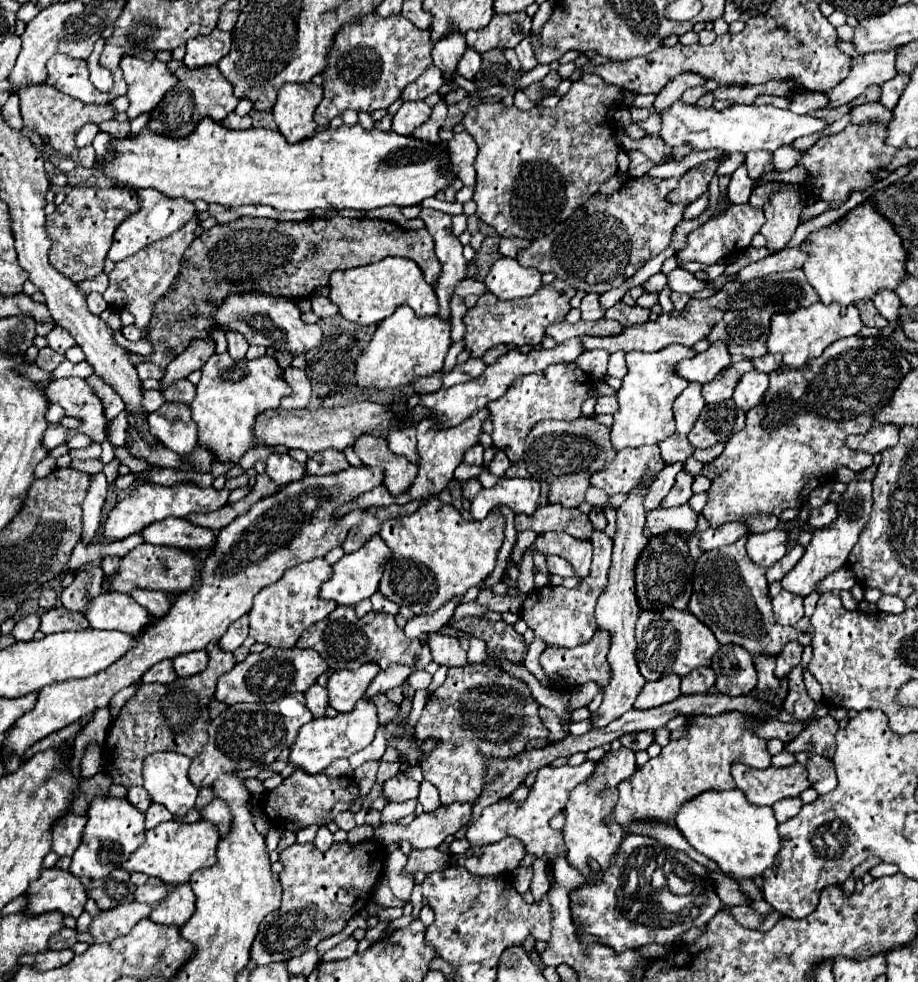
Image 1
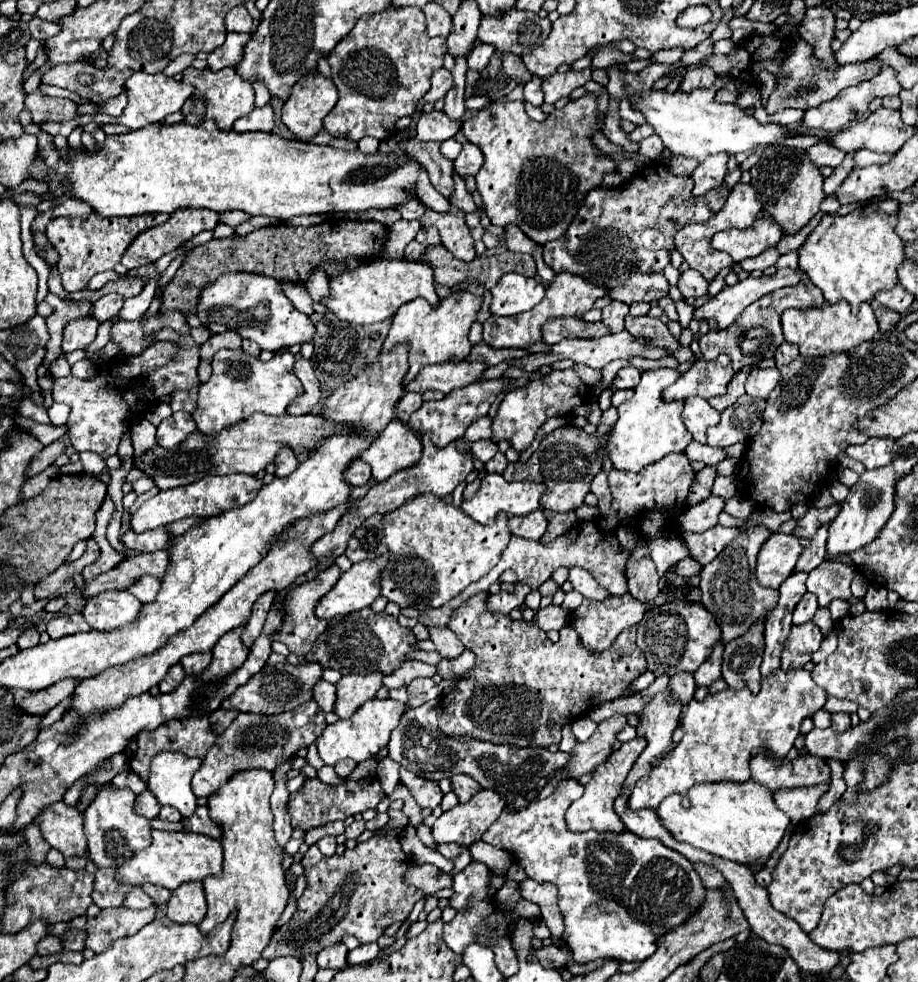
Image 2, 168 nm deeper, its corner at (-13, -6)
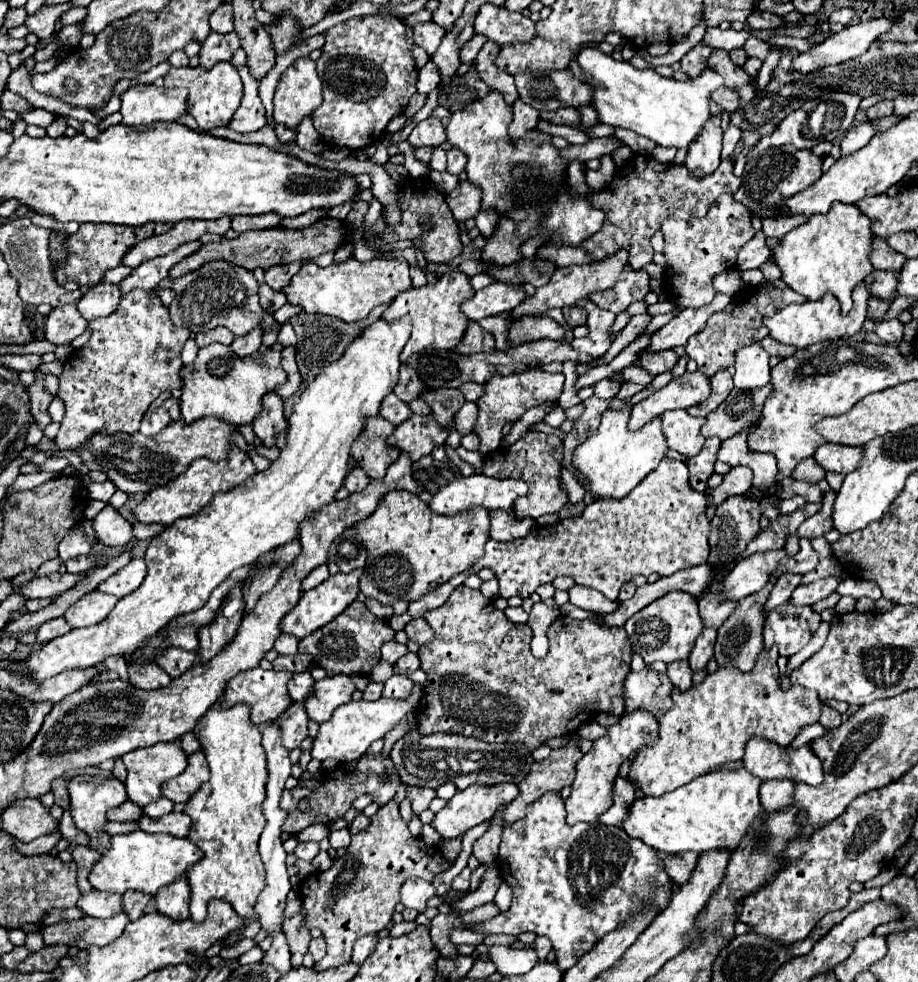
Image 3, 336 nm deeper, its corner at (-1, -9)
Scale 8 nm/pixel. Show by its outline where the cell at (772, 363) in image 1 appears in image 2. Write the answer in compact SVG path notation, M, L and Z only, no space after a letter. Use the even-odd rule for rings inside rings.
M783 342L783 344L777 348L777 354L775 354L775 366L781 368L781 366L785 366L785 364L791 364L791 360L797 358L797 356L799 356L797 346Z

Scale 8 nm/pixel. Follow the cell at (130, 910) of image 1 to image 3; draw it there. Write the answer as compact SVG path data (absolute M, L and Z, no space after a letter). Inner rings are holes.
M117 913L109 919L81 917L73 921L61 921L55 925L45 925L41 933L46 946L64 943L83 950L93 945L99 947L109 945L123 933L127 923L129 919L123 913Z

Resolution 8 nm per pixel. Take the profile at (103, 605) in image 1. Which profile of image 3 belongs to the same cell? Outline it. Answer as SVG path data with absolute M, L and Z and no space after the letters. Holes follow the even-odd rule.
M91 591L89 595L81 597L77 603L73 603L73 607L69 607L63 615L63 619L73 627L89 627L95 623L101 623L111 609L117 605L117 597L101 593L101 591Z

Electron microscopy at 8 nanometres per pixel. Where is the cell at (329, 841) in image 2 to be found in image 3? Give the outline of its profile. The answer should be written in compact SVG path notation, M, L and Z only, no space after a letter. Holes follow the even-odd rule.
M307 841L307 843L299 843L293 851L293 855L301 861L313 861L313 857L319 853L319 843L317 841Z

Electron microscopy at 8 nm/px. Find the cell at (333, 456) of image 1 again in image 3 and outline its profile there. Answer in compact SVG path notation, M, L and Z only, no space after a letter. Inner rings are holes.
M355 467L355 469L349 471L349 475L345 479L345 487L347 487L349 493L357 493L367 485L369 485L369 477L365 475L365 471L361 467Z

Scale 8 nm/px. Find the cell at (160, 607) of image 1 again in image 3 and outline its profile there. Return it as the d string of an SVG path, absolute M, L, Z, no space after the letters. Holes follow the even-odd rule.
M133 557L129 561L129 565L125 565L121 571L113 573L113 577L105 579L99 585L99 591L111 593L115 597L125 597L125 595L129 595L131 591L135 591L141 585L145 575L147 575L145 561L141 557Z

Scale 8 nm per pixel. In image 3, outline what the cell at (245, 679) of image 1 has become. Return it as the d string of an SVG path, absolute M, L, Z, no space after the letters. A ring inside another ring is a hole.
M255 667L255 669L249 669L241 675L235 675L231 681L229 681L229 687L225 689L225 695L223 695L223 707L231 707L231 705L237 705L237 703L245 703L251 707L251 721L255 725L265 725L265 723L271 723L275 721L287 707L289 707L289 693L287 693L287 681L291 679L293 673L287 673L287 671L263 671L261 667Z

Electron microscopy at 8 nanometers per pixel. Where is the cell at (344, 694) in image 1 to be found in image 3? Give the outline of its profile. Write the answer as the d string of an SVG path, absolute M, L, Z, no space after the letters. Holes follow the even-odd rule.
M335 675L335 677L325 677L321 681L315 681L309 699L305 699L303 703L309 719L317 723L329 721L335 707L351 701L353 691L355 685L347 675Z

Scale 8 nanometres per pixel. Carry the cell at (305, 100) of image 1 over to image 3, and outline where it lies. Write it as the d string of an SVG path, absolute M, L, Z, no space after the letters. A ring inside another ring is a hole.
M301 57L287 67L275 89L275 123L295 129L303 117L311 115L321 105L321 101L321 81L315 71L315 61Z

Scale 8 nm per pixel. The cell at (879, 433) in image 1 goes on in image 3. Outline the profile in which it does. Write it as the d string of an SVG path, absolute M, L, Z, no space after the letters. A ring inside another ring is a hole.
M825 443L817 449L817 453L813 457L825 471L835 471L835 473L847 475L857 469L859 461L863 459L863 449Z

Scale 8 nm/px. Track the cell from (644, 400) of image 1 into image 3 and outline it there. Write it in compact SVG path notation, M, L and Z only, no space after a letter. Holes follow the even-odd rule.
M631 407L621 411L605 411L595 435L581 443L573 453L573 469L587 481L587 491L593 499L623 499L647 477L665 457L667 443L661 433L661 419L649 421L639 431L627 431Z

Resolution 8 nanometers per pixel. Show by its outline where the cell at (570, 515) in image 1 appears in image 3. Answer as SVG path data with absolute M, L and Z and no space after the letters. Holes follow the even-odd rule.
M489 511L489 537L495 541L513 541L525 537L533 529L533 519L517 521L511 511Z

